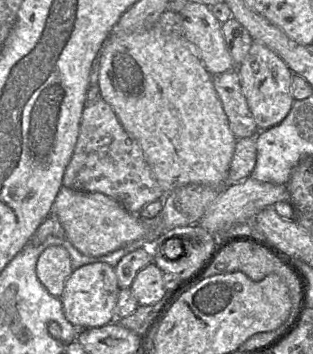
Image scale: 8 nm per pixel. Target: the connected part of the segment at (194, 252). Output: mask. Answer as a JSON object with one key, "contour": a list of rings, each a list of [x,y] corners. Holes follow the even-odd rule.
{"contour":[[[199,224],[176,227],[160,235],[149,246],[153,262],[164,272],[179,276],[180,282],[194,277],[211,255],[217,237]],[[177,240],[182,254],[177,260],[170,260],[164,255],[165,243]]]}

